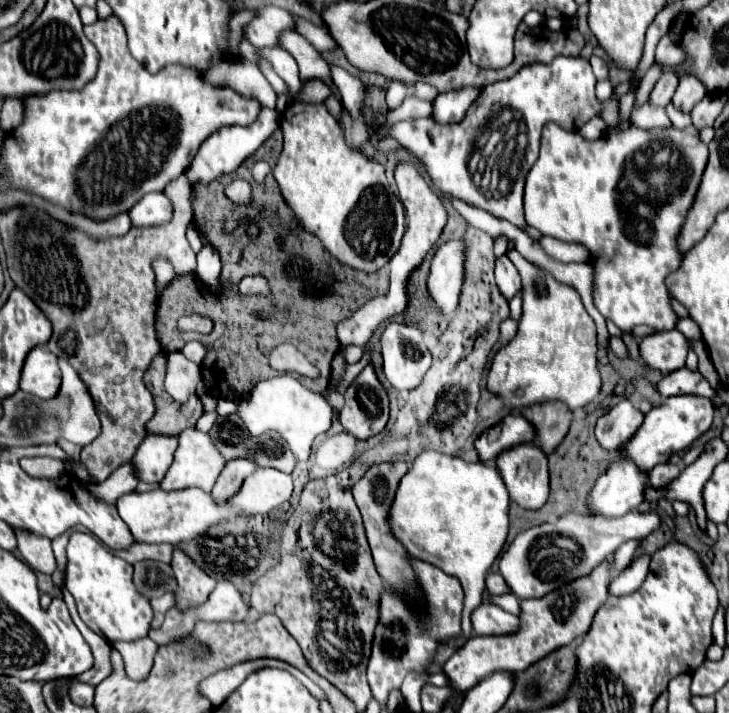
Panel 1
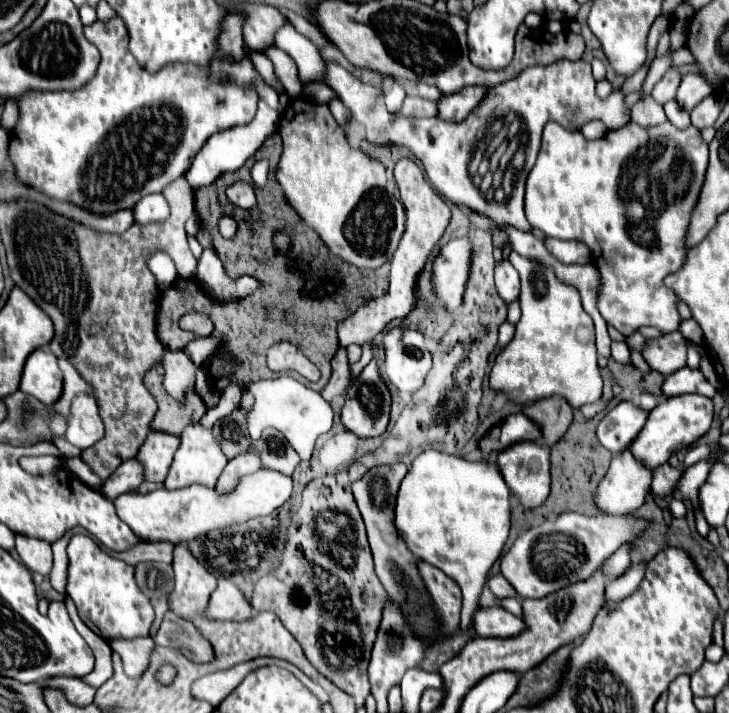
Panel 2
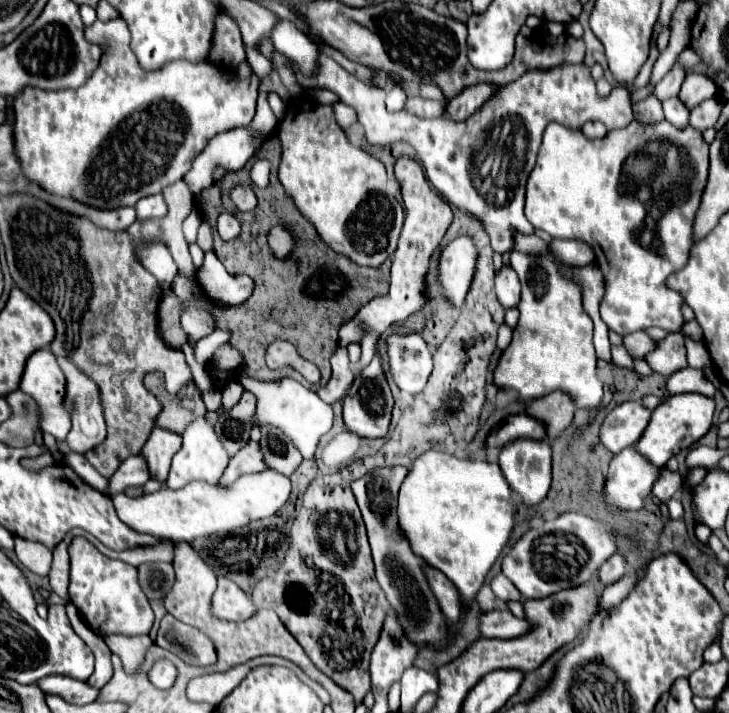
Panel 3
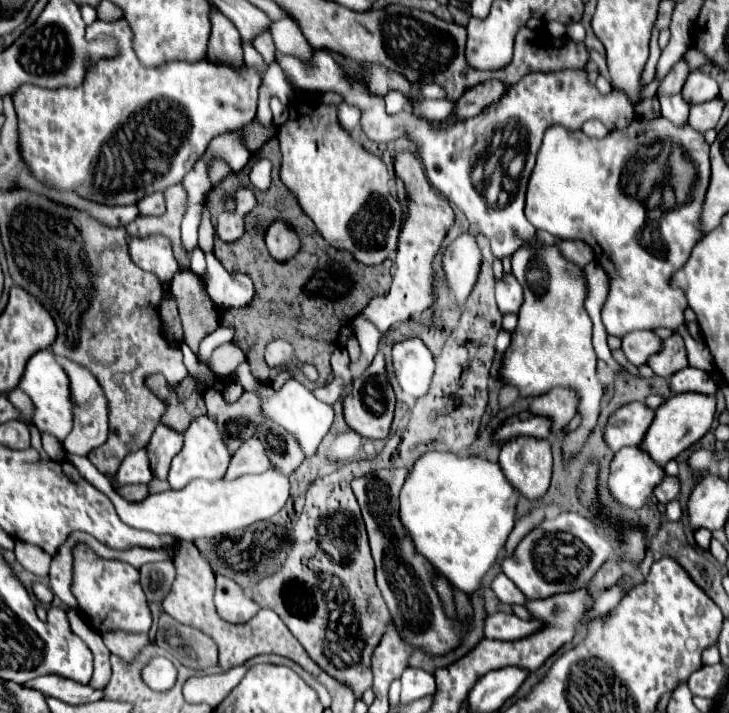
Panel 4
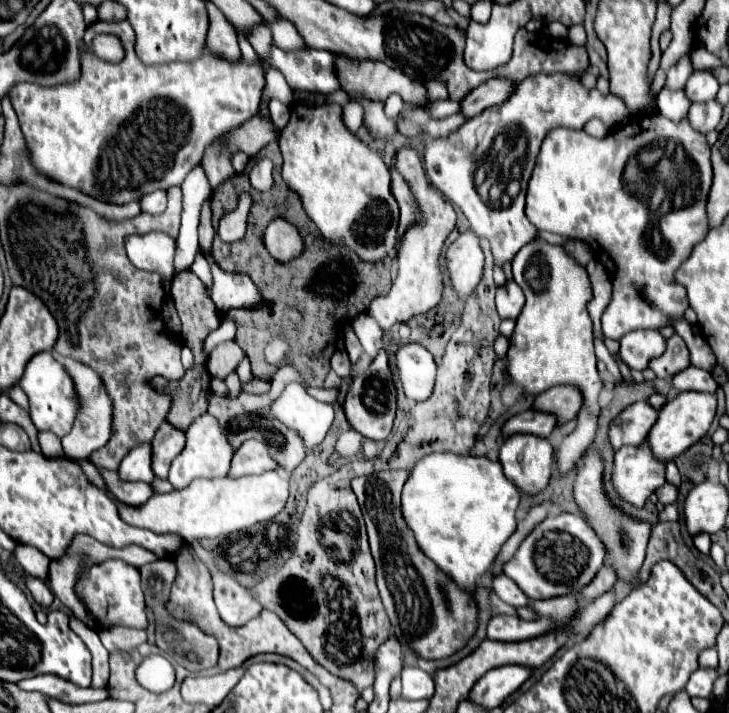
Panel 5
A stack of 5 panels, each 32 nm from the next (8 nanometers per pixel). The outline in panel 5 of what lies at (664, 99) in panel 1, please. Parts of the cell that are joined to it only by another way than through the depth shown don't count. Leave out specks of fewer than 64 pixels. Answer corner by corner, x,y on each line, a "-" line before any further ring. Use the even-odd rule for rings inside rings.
684,54
670,70
668,70
668,76
666,76
666,84
664,88
672,88
672,90
682,90
688,76
692,74
692,66
690,66
690,58
688,54

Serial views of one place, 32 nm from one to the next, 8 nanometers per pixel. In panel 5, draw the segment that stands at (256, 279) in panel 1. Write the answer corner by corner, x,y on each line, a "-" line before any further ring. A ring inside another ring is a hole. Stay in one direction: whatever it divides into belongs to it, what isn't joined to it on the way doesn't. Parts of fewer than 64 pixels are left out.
208,256
210,270
212,270
212,288
210,298
214,300
216,308
226,312
230,308
252,308
260,300
260,292
250,280
248,274
226,272
222,270
212,256

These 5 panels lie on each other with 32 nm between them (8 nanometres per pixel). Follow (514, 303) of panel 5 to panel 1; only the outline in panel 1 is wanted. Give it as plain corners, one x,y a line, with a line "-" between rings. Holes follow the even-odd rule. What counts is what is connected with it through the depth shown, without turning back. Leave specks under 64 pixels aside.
502,254
502,256
496,260
496,284
498,284
500,292
502,292
508,300
522,288
520,274
516,272
516,266
508,260
506,254

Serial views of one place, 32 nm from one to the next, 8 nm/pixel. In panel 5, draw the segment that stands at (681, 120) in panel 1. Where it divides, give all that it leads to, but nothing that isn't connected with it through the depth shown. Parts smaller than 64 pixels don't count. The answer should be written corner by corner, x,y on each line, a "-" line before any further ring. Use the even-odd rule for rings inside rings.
662,90
658,94
658,110
662,116
670,118
672,122
680,122
688,116
688,108
690,108
690,100
686,98
684,90

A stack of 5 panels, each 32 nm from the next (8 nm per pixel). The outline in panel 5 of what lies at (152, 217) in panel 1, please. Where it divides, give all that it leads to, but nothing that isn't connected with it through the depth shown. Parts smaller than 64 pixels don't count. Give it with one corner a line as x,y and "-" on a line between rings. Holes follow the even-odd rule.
156,190
148,196
144,196
140,200
140,208
142,208
142,212
148,212
148,214
162,214
166,210
166,192

